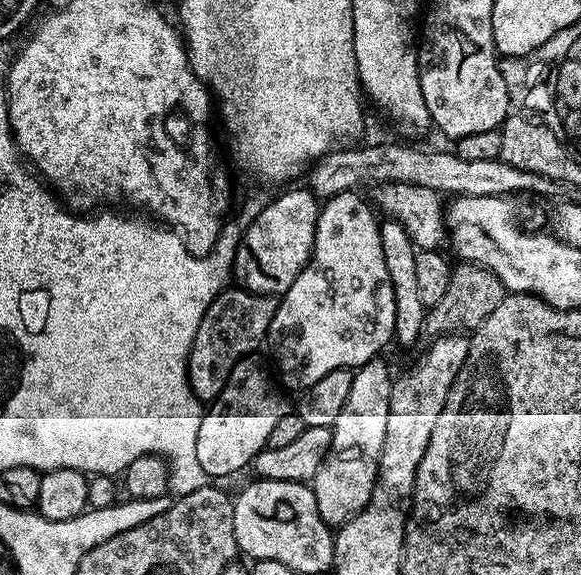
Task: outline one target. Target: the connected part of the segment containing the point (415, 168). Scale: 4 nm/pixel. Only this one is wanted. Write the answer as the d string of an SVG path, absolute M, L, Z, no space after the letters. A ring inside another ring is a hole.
M380 143L377 147L356 147L351 149L334 149L321 159L311 164L307 172L307 186L317 199L333 199L338 193L359 188L359 183L409 183L434 189L448 197L473 195L474 197L515 196L515 191L548 191L553 190L551 179L543 179L529 171L518 169L505 163L503 159L490 161L462 161L451 150L423 151L420 147L407 147L400 143Z

